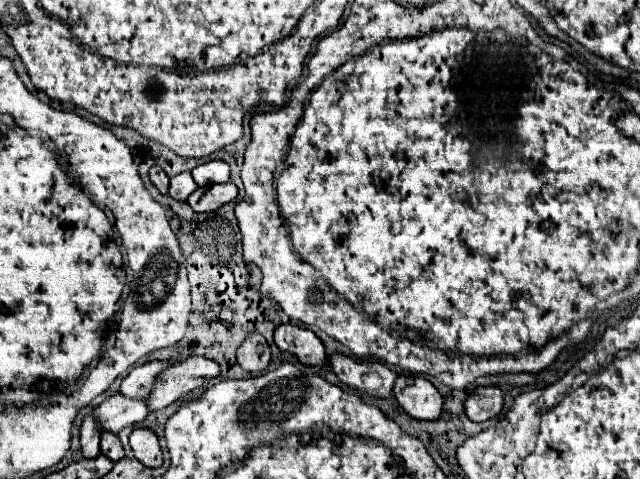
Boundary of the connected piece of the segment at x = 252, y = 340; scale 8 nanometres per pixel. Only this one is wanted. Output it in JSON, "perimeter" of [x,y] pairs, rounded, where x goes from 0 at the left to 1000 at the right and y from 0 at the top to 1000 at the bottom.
{"perimeter":[[[389,697],[370,727],[370,756],[386,777],[408,777],[423,752],[423,731],[408,697]]]}

